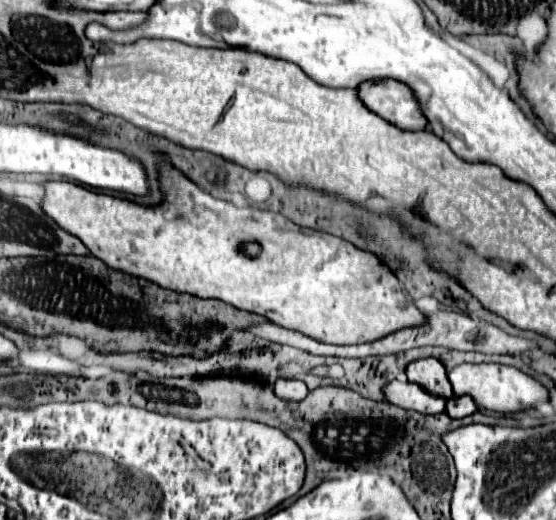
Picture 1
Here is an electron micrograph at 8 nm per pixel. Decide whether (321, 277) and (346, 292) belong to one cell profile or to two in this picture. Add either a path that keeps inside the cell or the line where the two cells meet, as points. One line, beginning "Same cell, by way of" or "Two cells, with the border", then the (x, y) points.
Same cell, by way of (335, 280)

